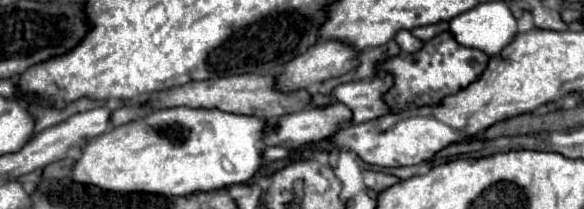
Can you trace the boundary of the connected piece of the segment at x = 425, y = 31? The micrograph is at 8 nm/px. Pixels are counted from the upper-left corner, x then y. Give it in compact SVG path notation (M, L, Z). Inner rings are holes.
M439 22L439 24L435 24L435 26L419 26L419 28L415 28L415 30L411 30L411 34L415 36L415 38L419 38L419 40L431 40L431 38L435 38L435 36L439 36L441 32L447 32L447 22Z

